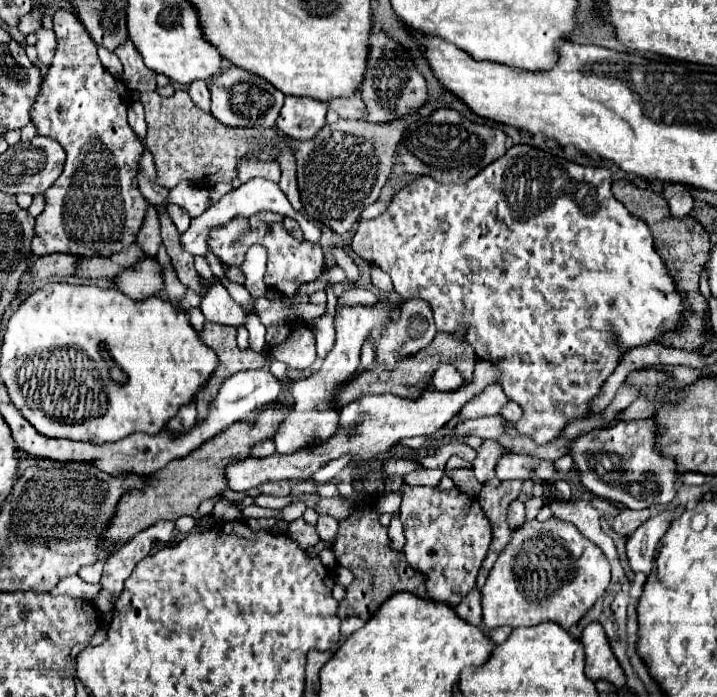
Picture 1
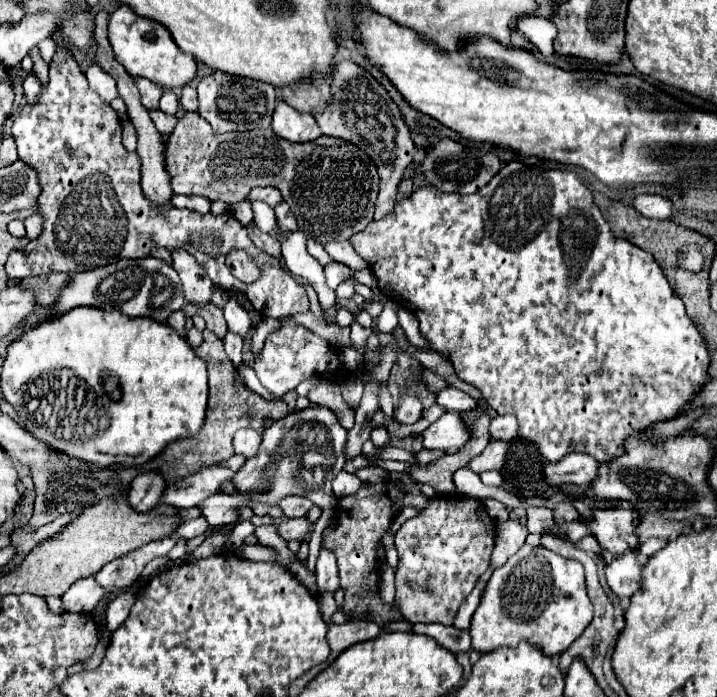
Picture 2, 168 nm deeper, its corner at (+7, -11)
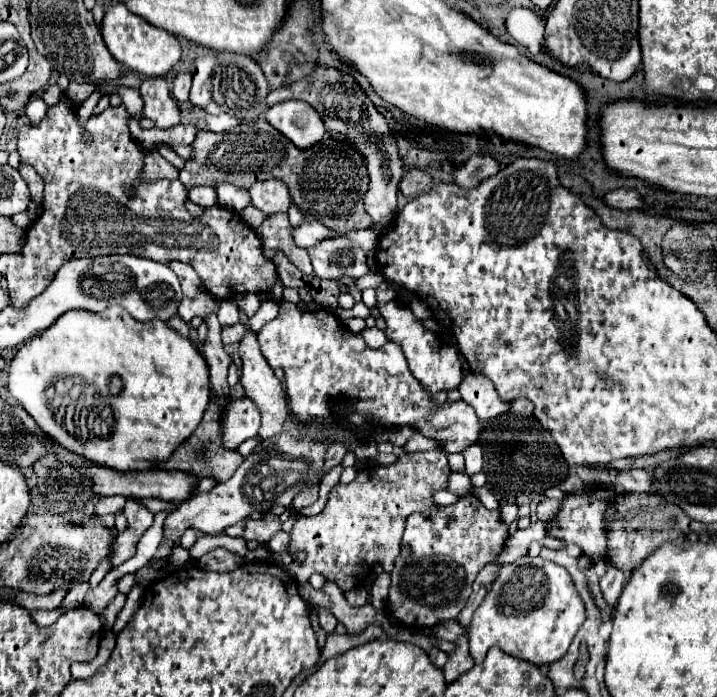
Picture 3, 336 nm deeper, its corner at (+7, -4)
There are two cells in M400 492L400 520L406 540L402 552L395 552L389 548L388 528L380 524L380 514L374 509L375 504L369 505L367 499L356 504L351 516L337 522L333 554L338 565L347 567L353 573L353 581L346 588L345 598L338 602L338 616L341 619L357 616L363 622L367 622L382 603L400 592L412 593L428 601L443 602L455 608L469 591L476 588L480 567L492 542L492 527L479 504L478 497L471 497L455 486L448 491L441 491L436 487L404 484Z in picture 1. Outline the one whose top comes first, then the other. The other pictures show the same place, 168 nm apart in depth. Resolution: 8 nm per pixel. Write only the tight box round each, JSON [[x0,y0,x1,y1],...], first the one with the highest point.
[[400,485,492,607],[332,499,426,622]]

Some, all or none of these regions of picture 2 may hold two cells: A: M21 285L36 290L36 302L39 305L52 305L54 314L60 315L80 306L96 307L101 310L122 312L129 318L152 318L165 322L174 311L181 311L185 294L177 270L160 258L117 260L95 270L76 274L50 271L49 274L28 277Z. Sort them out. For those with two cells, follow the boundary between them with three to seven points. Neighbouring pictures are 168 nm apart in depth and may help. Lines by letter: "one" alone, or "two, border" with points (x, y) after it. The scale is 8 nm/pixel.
A: two, border (71, 274), (70, 282), (52, 305)

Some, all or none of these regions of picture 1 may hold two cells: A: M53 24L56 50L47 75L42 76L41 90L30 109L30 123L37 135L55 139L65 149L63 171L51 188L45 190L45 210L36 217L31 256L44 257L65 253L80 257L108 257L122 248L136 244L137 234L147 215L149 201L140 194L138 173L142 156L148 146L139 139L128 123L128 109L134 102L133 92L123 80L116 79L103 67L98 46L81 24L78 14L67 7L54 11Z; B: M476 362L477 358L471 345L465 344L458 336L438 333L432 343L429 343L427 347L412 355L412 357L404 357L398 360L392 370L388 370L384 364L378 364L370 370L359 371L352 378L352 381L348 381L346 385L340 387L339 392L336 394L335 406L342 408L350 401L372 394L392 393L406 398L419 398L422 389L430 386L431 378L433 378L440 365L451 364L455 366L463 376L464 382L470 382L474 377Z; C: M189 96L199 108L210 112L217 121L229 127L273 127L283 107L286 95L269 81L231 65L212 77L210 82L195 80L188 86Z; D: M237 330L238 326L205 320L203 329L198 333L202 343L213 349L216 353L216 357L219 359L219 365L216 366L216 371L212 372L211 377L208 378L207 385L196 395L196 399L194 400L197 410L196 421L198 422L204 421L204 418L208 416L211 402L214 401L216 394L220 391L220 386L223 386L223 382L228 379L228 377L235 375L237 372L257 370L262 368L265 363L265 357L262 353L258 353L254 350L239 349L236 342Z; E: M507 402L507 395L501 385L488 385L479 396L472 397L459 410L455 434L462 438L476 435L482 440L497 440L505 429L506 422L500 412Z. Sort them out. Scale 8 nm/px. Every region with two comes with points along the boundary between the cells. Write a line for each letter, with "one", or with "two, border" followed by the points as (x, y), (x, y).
A: one
B: one
C: two, border (208, 82), (209, 97), (210, 111)
D: one
E: two, border (499, 414), (485, 415), (458, 422)

